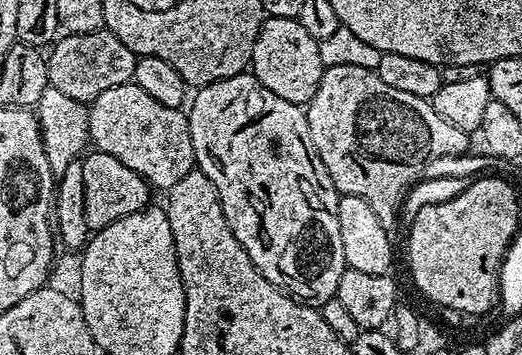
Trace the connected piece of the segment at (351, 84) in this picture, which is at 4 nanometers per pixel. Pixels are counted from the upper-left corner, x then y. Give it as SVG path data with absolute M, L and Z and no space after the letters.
M358 65L325 67L314 97L306 104L306 114L310 141L314 141L314 149L318 157L322 157L322 165L326 165L326 173L330 173L330 181L334 181L336 190L341 195L362 197L362 201L374 209L382 229L389 233L397 230L401 204L417 180L425 174L424 166L462 154L470 139L469 132L450 125L450 121L442 121L442 117L434 113L429 100L414 97L414 93L401 93L386 85L375 71Z

